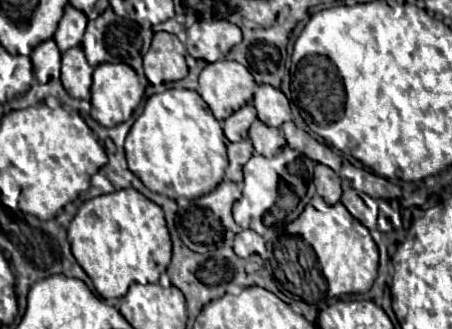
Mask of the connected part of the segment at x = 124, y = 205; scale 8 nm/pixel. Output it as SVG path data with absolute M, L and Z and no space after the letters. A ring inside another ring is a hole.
M116 190L86 200L70 222L68 242L74 258L102 298L124 296L132 282L158 282L172 256L172 242L162 208L138 194L138 190Z

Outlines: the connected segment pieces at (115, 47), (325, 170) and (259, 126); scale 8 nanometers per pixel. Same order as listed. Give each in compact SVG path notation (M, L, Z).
M112 8L102 12L96 20L88 22L86 34L82 38L82 50L90 66L98 66L102 62L124 62L132 66L140 76L144 76L142 58L140 58L140 50L144 52L144 38L140 36L140 26L128 18L116 16Z
M316 164L314 168L314 186L318 194L326 200L326 204L336 204L342 196L338 174L324 164Z
M254 122L250 126L250 140L262 156L274 156L282 146L286 144L283 132L280 128L275 128L264 124L264 122Z

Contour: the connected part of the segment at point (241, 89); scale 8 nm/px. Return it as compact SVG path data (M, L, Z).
M218 60L206 64L200 74L198 94L204 98L216 120L226 120L230 114L250 102L256 82L252 74L234 60Z

